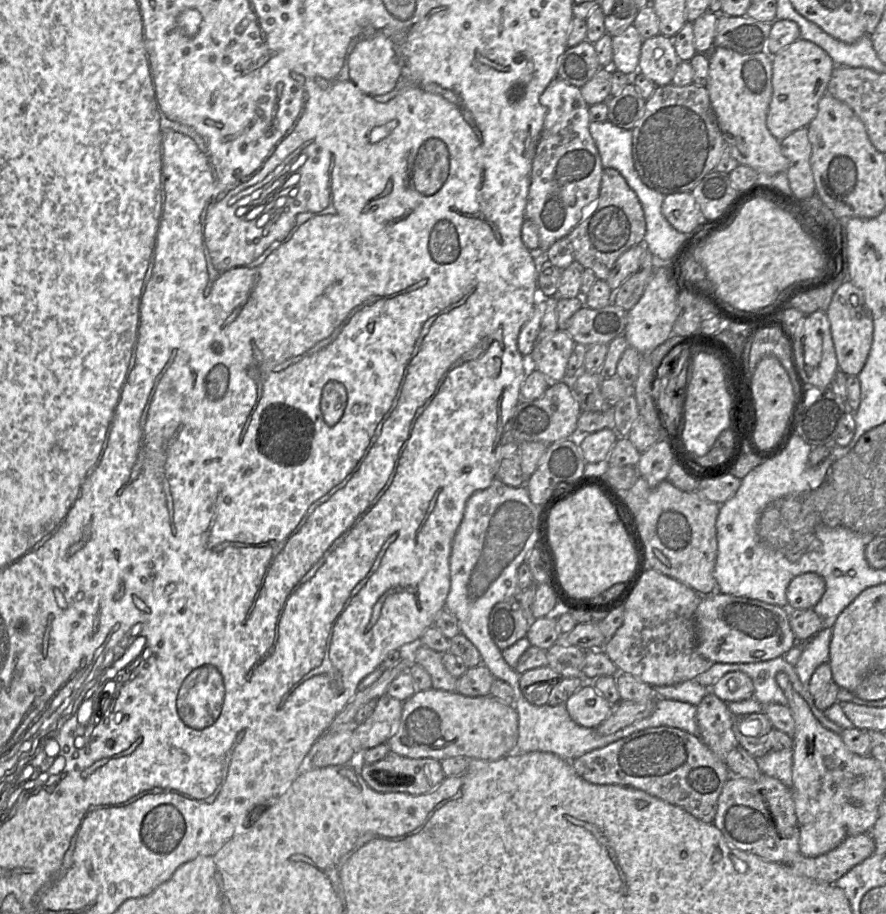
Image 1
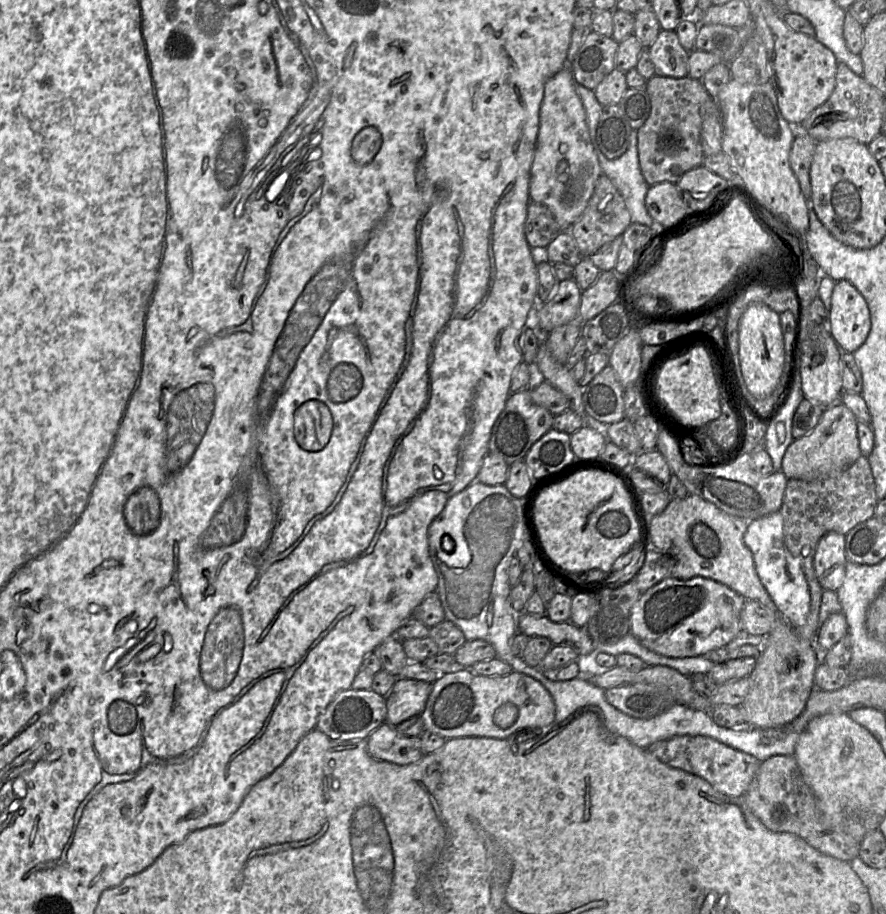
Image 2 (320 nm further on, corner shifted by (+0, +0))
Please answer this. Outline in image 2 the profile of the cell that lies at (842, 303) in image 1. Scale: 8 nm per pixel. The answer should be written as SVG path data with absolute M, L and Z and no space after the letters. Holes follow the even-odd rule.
M836 281L828 330L839 348L842 352L854 353L866 341L870 329L870 311L866 300L849 281Z

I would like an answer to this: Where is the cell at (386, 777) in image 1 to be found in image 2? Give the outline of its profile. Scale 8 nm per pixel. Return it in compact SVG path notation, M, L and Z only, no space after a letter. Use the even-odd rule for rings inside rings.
M383 723L366 739L369 754L378 760L409 765L423 757L421 739L406 737L388 723Z

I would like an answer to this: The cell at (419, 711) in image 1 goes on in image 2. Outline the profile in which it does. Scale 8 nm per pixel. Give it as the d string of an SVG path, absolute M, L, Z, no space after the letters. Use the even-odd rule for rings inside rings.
M469 668L440 674L432 683L425 709L420 714L424 730L445 739L460 737L489 737L504 739L512 734L523 734L526 744L533 738L527 734L544 733L556 727L555 704L548 690L536 679L520 672L512 671L504 676L481 676ZM505 703L513 703L518 708L516 721L508 728L500 728L493 721L494 712Z

